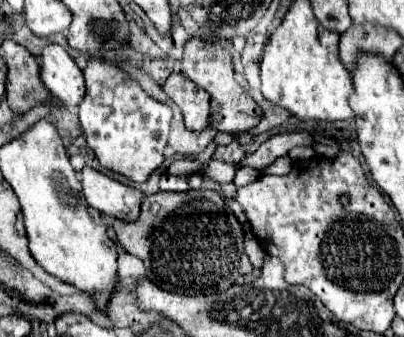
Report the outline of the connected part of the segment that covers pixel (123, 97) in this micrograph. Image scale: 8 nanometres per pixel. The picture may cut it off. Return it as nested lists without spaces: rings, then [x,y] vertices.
[[[89,58],[83,76],[87,90],[79,102],[79,120],[89,148],[105,168],[131,182],[147,182],[165,162],[163,150],[167,146],[173,108],[149,96],[137,80],[105,58]]]

